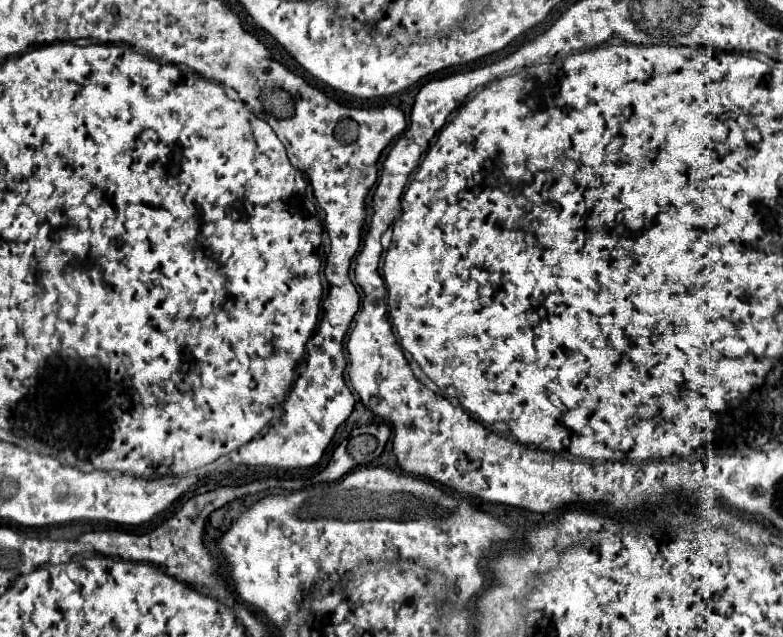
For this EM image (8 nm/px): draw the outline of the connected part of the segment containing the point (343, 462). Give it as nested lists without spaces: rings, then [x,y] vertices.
[[[348,442],[346,446],[338,446],[332,454],[332,460],[328,462],[328,468],[320,474],[320,480],[324,482],[334,482],[334,480],[340,480],[344,474],[348,474],[352,468],[356,468],[358,464],[348,456],[350,450],[348,450]]]

